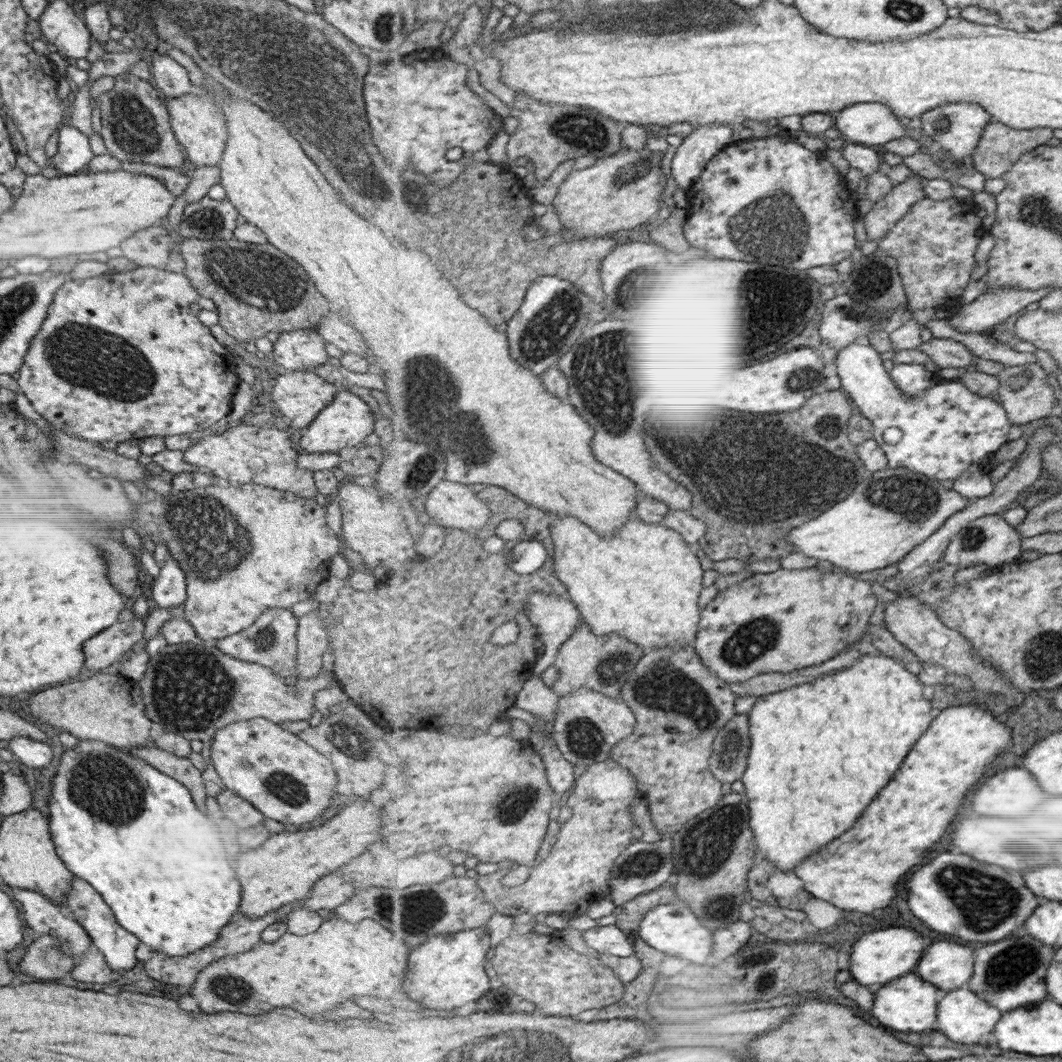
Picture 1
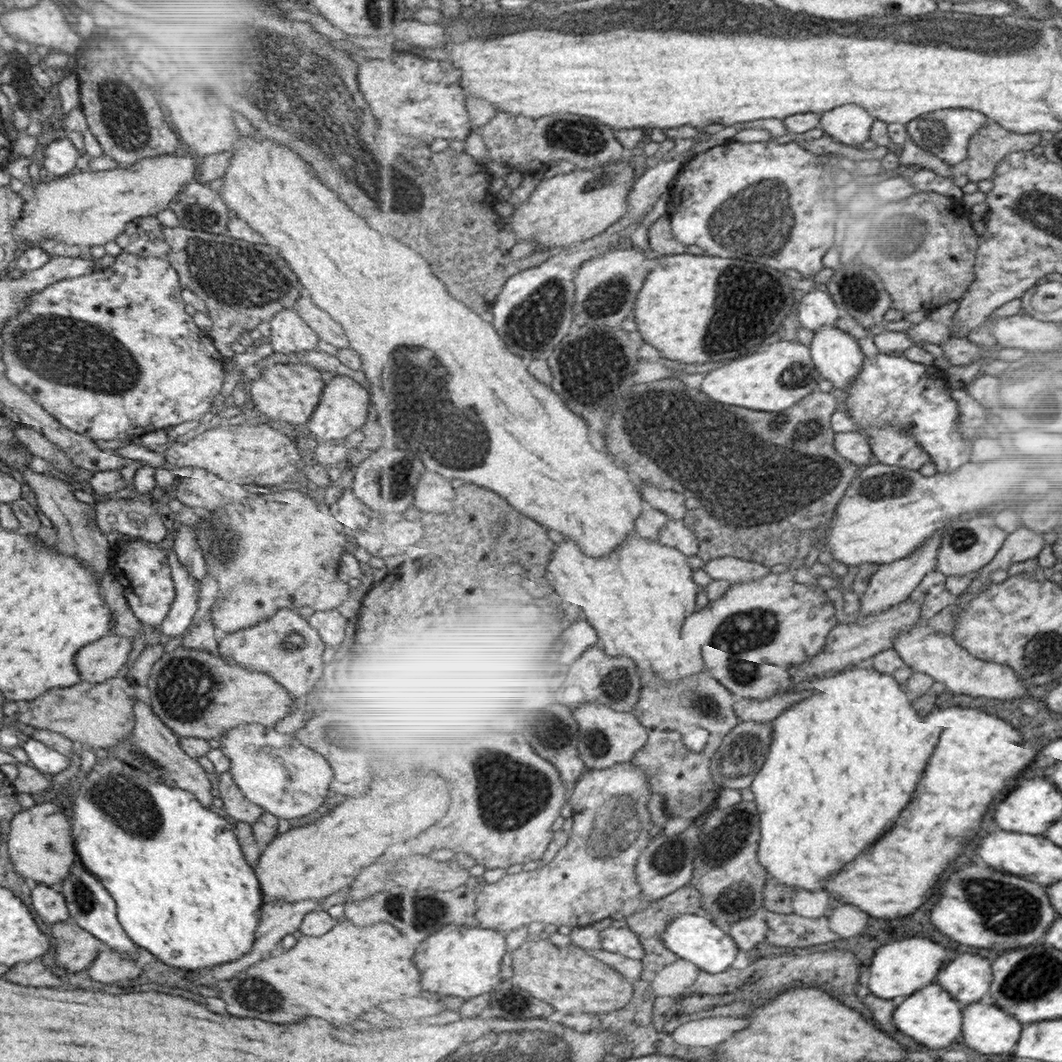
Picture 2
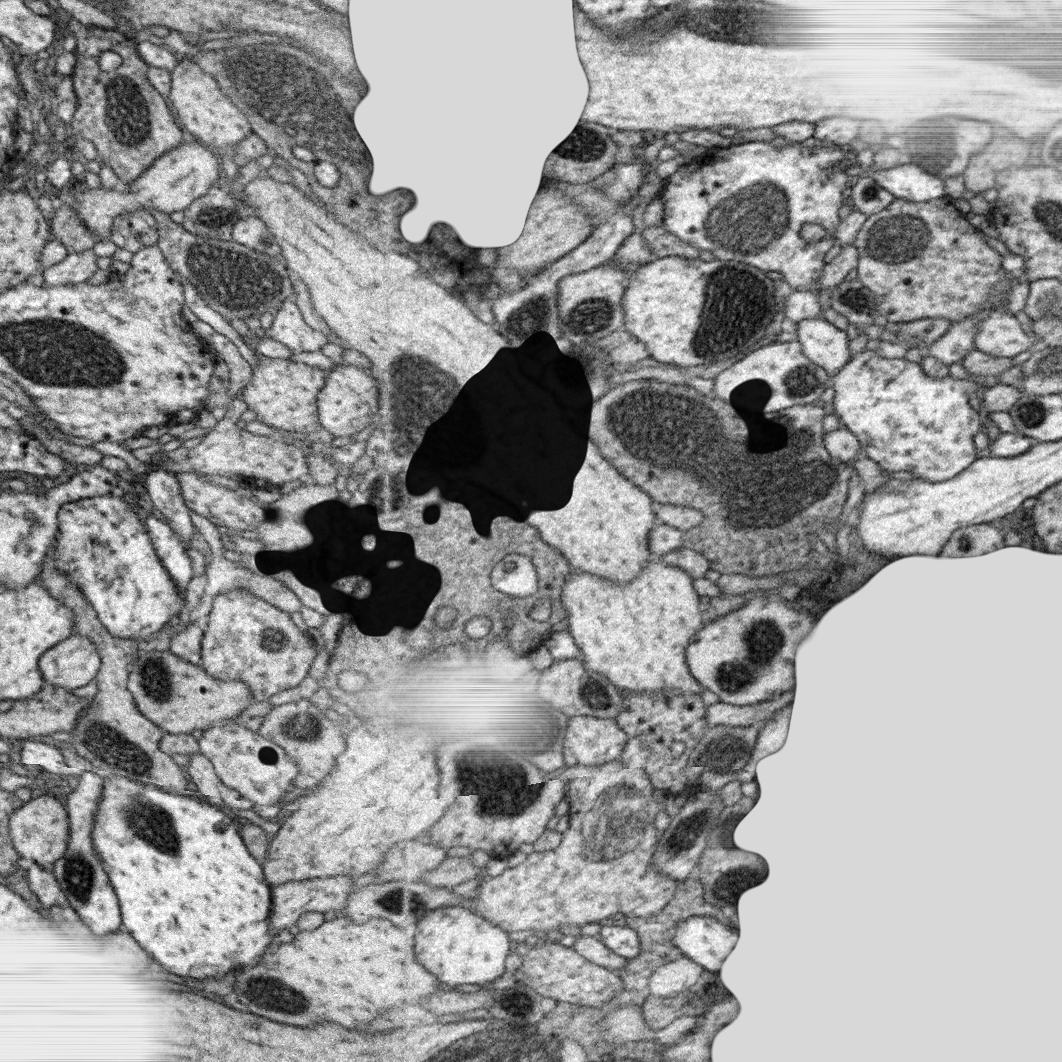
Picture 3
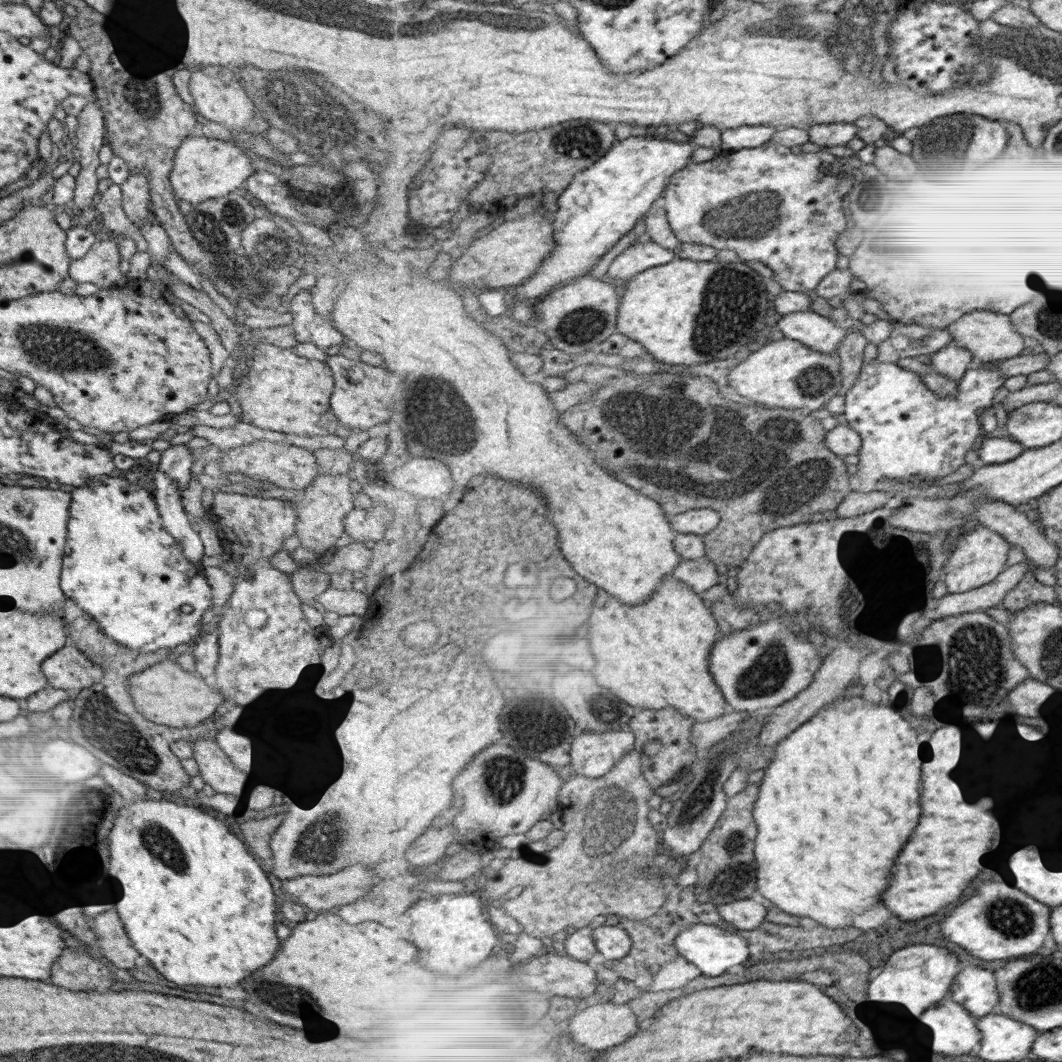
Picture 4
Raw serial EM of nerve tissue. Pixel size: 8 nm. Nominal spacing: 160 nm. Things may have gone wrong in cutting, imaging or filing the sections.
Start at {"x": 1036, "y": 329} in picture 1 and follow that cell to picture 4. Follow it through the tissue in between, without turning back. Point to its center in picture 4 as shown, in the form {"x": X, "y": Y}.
{"x": 991, "y": 337}

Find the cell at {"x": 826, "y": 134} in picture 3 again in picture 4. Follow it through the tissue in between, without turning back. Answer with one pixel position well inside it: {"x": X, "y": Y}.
{"x": 833, "y": 134}

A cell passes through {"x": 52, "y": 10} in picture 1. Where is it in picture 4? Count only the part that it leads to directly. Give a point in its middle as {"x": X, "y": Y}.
{"x": 16, "y": 20}

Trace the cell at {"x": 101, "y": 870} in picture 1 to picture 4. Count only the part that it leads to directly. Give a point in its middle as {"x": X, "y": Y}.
{"x": 198, "y": 906}

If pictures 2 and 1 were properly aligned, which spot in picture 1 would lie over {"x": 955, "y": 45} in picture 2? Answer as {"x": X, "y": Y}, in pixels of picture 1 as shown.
{"x": 966, "y": 48}

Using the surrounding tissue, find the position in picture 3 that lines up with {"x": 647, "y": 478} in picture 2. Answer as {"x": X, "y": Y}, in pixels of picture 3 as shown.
{"x": 649, "y": 481}

